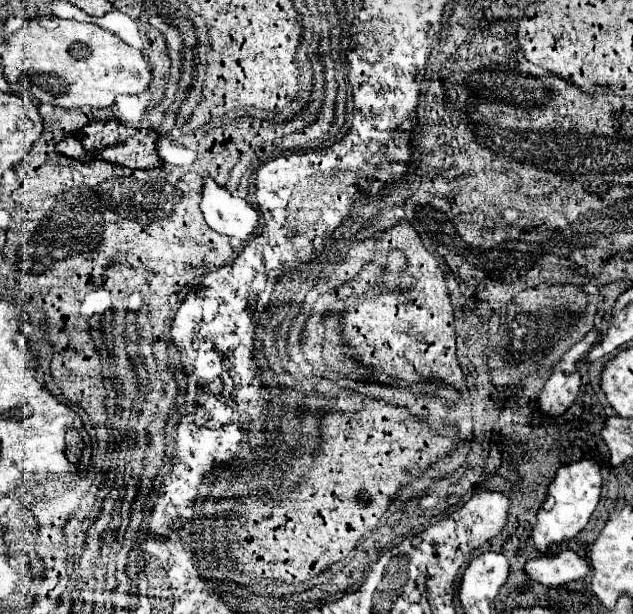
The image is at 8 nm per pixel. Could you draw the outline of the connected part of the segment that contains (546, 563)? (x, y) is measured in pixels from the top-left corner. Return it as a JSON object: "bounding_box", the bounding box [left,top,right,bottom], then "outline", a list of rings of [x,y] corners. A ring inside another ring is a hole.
{"bounding_box":[525,550,589,586],"outline":[[[561,550],[553,558],[529,560],[525,564],[525,572],[539,584],[545,586],[563,586],[569,582],[583,580],[589,574],[589,564],[585,558],[575,554],[573,550]]]}

